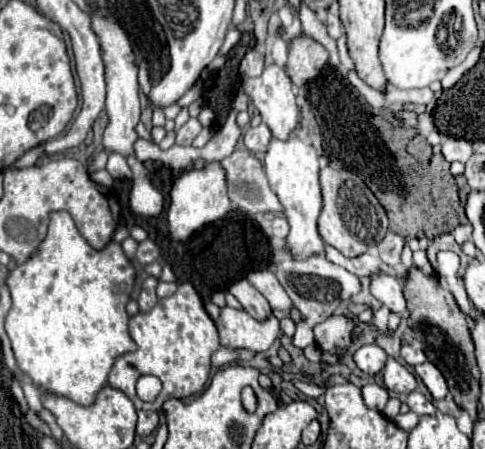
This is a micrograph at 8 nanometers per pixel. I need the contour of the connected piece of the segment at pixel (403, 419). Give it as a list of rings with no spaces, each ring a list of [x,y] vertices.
[[[408,412],[408,414],[398,414],[396,418],[392,418],[392,424],[400,430],[406,430],[410,432],[416,424],[418,424],[418,416],[414,412]]]

